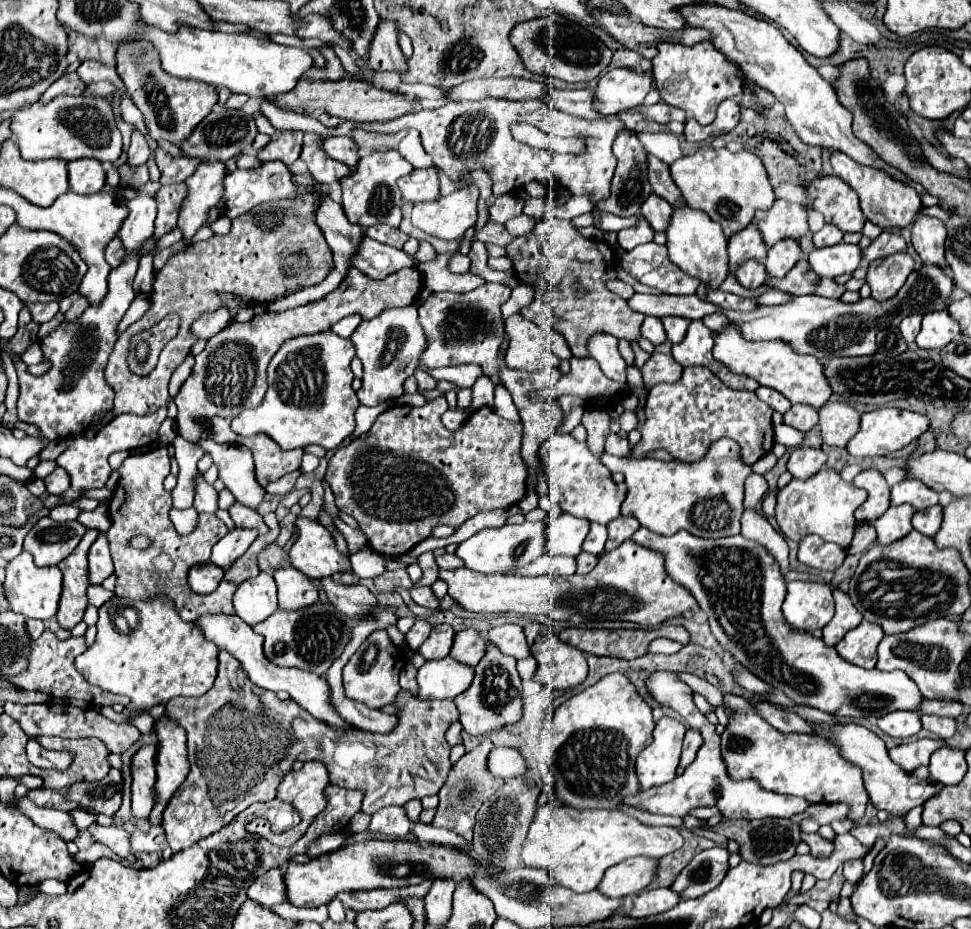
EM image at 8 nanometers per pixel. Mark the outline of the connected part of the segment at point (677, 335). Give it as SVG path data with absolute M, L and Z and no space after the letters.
M664 317L662 319L664 327L666 327L666 335L672 343L680 343L686 335L686 329L690 325L690 319L682 319L682 317Z

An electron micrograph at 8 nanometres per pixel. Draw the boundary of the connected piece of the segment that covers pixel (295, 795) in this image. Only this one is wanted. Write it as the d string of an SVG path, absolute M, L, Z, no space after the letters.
M306 761L300 771L288 771L288 773L282 777L282 781L280 781L280 785L278 785L278 789L276 789L276 799L294 805L294 809L300 813L300 819L302 819L302 821L300 821L296 827L292 827L292 829L288 829L286 832L273 833L269 824L257 824L256 818L246 826L247 831L260 837L265 837L269 841L272 841L272 843L284 845L284 847L294 845L294 843L306 833L306 829L308 829L310 823L314 821L314 817L326 807L326 799L324 799L324 787L326 787L326 785L328 785L328 775L326 775L326 767L324 767L320 761Z

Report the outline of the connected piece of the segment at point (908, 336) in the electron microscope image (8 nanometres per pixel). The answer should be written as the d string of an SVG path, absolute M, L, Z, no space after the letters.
M908 315L902 323L900 323L900 333L904 337L904 341L908 343L908 347L914 345L914 339L920 331L920 321L922 321L922 315Z

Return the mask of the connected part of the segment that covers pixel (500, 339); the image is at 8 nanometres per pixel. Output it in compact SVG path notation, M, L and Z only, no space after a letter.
M486 283L468 293L432 293L418 307L418 319L426 333L426 349L420 355L418 367L434 369L476 363L486 377L498 375L500 367L504 367L504 355L500 351L504 343L504 321L500 309L508 301L510 291L502 283Z

